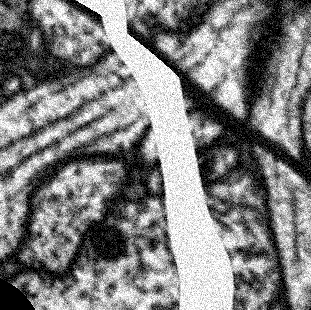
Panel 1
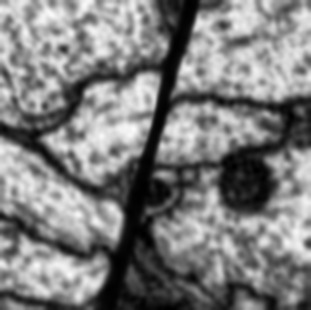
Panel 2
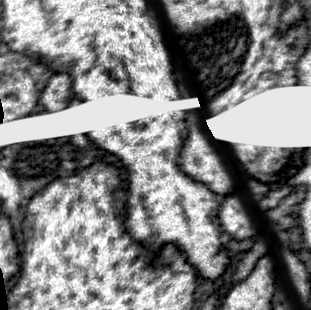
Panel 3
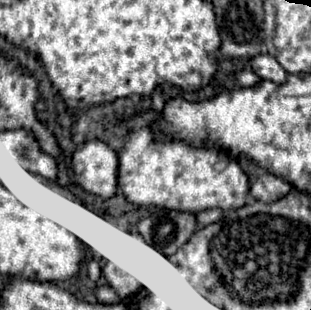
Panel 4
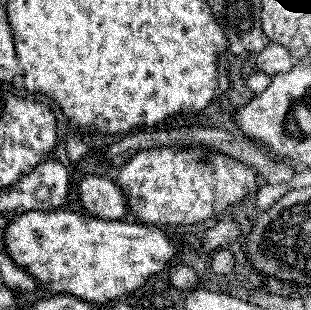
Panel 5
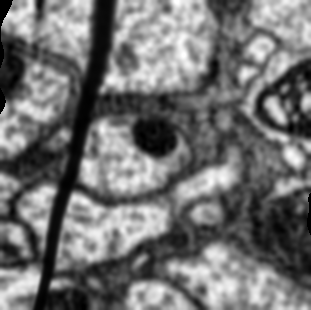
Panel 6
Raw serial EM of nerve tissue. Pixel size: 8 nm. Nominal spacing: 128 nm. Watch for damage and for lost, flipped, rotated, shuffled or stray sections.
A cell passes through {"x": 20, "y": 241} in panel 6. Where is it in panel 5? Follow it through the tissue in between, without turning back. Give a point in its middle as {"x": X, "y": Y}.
{"x": 15, "y": 278}

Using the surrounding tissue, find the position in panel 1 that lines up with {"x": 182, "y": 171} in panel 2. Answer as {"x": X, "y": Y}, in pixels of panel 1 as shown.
{"x": 132, "y": 194}

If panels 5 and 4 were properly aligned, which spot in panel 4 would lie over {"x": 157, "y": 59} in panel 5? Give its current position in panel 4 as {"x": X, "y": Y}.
{"x": 162, "y": 43}

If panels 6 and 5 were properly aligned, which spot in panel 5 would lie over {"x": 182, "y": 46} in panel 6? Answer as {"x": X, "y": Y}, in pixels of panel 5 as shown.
{"x": 209, "y": 65}

